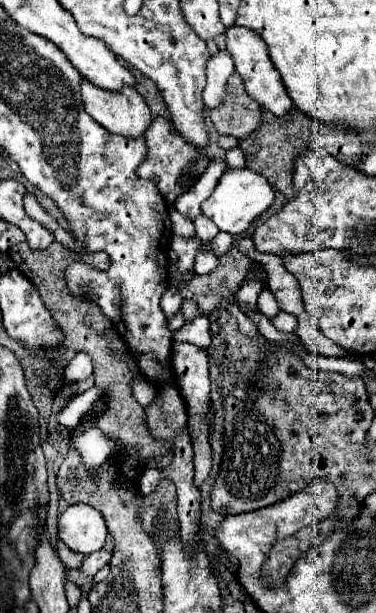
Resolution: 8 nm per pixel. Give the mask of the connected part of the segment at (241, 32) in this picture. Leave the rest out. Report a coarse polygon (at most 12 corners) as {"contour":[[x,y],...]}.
{"contour":[[227,29],[227,51],[247,93],[267,111],[293,109],[267,45]]}

